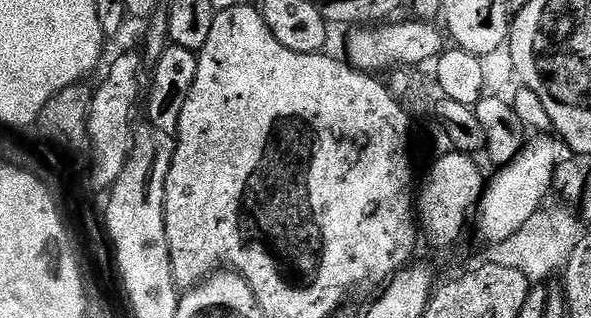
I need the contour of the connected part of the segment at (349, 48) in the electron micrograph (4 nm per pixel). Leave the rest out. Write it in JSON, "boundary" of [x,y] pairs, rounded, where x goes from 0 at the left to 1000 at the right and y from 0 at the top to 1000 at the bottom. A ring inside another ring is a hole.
{"boundary":[[[690,60],[679,66],[673,79],[667,72],[633,75],[629,85],[604,85],[596,94],[597,104],[584,129],[584,167],[592,204],[601,217],[609,217],[614,230],[645,236],[650,217],[670,220],[673,211],[689,211],[682,204],[712,204],[717,192],[731,195],[746,176],[756,151],[756,116],[751,101],[733,72],[721,72],[711,60]]]}

